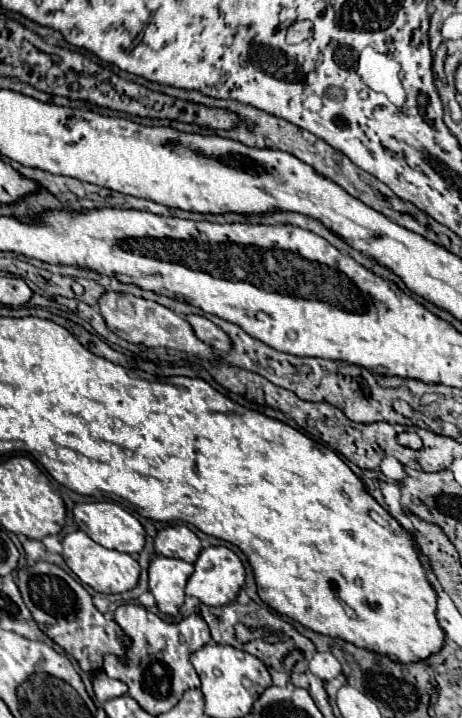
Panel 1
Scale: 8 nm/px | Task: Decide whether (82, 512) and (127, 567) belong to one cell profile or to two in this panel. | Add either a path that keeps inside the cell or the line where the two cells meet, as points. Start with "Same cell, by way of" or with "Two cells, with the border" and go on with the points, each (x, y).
Two cells, with the border (76, 528), (85, 532), (96, 544), (100, 544), (104, 548), (136, 556)

